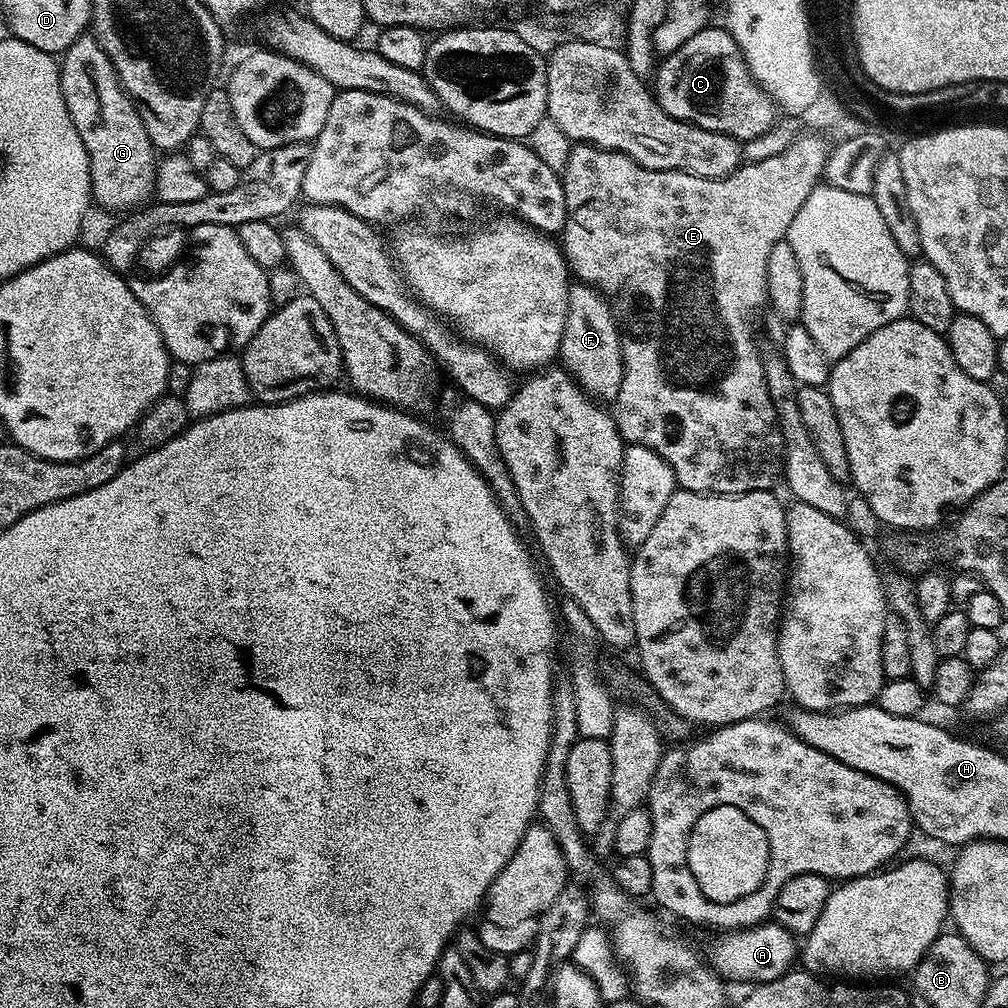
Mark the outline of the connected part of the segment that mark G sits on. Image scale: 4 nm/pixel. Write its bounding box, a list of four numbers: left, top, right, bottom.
[59,34,158,214]

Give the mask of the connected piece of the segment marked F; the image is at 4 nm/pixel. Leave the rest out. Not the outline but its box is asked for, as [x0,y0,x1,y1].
[558,283,624,402]

